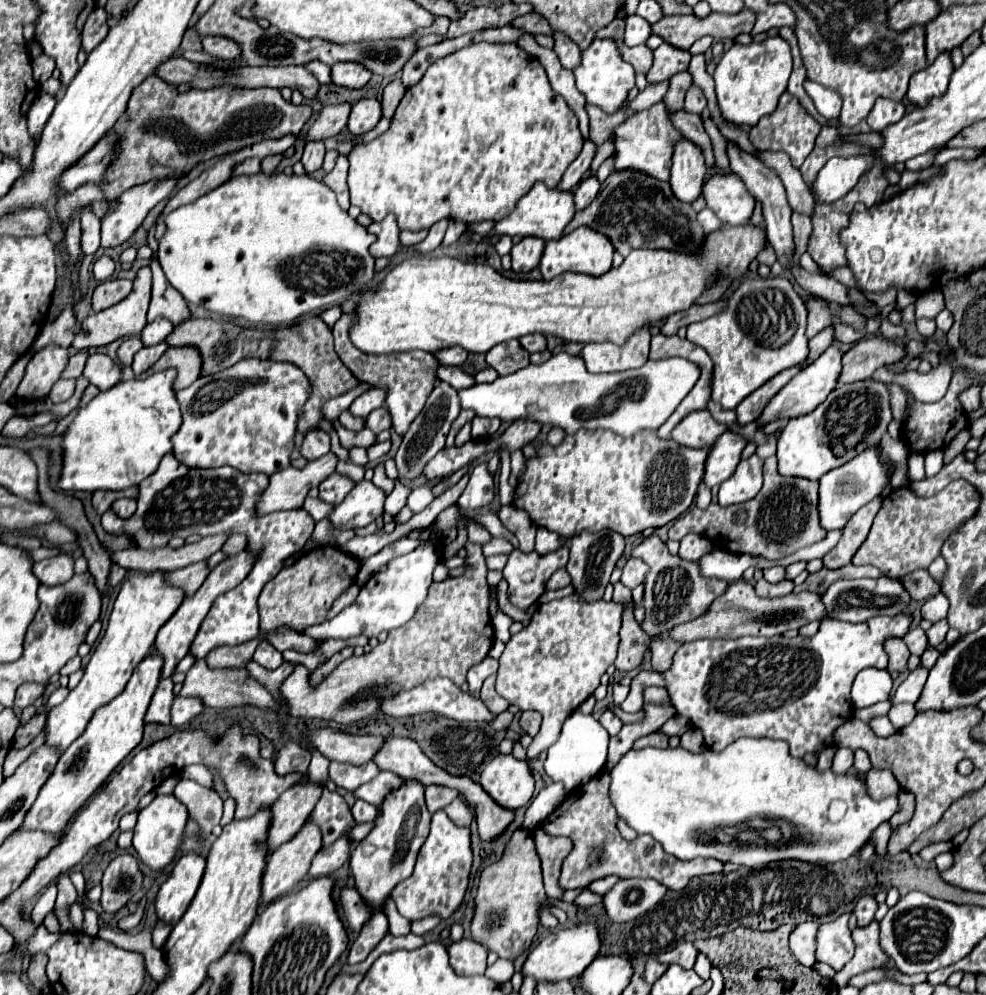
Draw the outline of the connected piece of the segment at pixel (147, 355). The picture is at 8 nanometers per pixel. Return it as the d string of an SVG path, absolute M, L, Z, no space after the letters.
M161 342L161 344L157 344L157 346L149 346L149 348L141 348L141 352L137 352L137 356L135 356L135 360L133 360L133 372L135 372L135 376L139 376L139 374L143 374L145 370L149 370L161 356L163 356L163 352L167 350L169 346L167 346L167 342Z

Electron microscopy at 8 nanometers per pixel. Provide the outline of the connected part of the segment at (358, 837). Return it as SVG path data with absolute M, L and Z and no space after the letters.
M374 821L358 824L348 833L347 836L353 843L355 843L354 845L357 845L363 840L363 838L365 838L365 836L367 836L367 834L369 834L373 826Z

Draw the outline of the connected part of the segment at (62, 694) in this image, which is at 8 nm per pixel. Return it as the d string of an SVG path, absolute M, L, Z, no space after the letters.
M59 687L56 691L54 691L46 704L46 708L45 708L45 714L47 715L48 712L56 705L60 704L61 702L63 702L63 700L65 700L65 698L68 696L70 690L68 689L68 687Z

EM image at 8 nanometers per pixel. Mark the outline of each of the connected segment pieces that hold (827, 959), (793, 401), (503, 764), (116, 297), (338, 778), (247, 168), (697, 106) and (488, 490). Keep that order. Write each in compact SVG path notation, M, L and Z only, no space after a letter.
M849 914L839 916L835 922L823 924L817 932L817 962L829 964L833 970L841 970L854 954L851 930L847 928Z
M829 346L811 366L807 366L805 370L801 370L767 406L765 406L765 412L759 416L761 420L765 422L771 422L771 420L779 420L779 418L797 418L801 414L809 414L813 412L827 396L829 392L833 392L837 388L837 382L839 382L839 376L841 376L841 350L837 346Z
M511 754L495 756L481 772L481 788L507 810L525 806L533 796L533 776L527 762L519 762Z
M107 280L101 282L93 292L93 310L105 310L121 302L131 292L131 280Z
M331 762L329 768L331 768L331 780L347 792L355 792L361 784L373 780L373 776L377 776L377 772L379 772L377 764L373 764L373 762L367 762L361 766Z
M249 158L235 166L232 172L232 177L239 176L241 174L253 175L260 172L261 172L261 160L258 158Z
M691 84L691 88L687 90L685 94L685 104L683 104L683 110L685 112L693 112L693 114L701 114L701 110L707 106L707 100L705 100L705 94L699 86Z
M477 464L469 474L469 484L459 498L459 506L463 510L477 510L487 506L493 500L493 476L487 472L487 464Z

